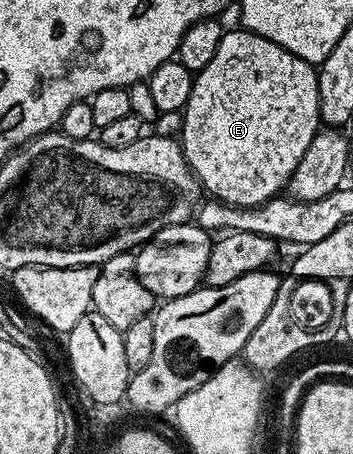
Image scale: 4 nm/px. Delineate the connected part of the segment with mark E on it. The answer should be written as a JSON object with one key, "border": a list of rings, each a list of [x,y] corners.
{"border":[[[226,31],[215,58],[193,77],[191,98],[183,109],[179,143],[196,183],[214,201],[243,208],[258,208],[288,185],[293,171],[303,162],[307,146],[322,127],[317,68],[291,54],[283,46],[254,32]]]}

